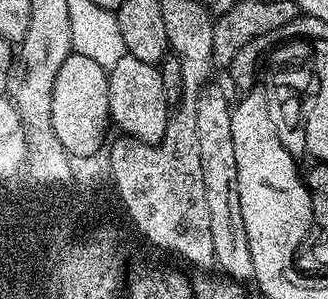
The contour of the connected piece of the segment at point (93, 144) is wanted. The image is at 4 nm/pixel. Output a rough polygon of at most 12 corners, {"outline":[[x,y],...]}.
{"outline":[[71,52],[54,81],[52,132],[71,158],[101,150],[107,68]]}

